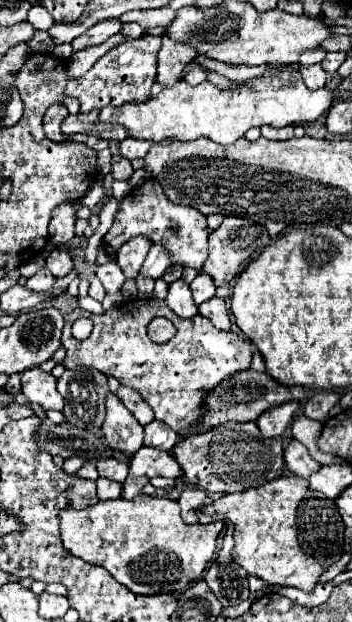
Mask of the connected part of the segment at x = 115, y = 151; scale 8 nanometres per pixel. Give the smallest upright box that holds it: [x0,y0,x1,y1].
[109,140,133,180]

